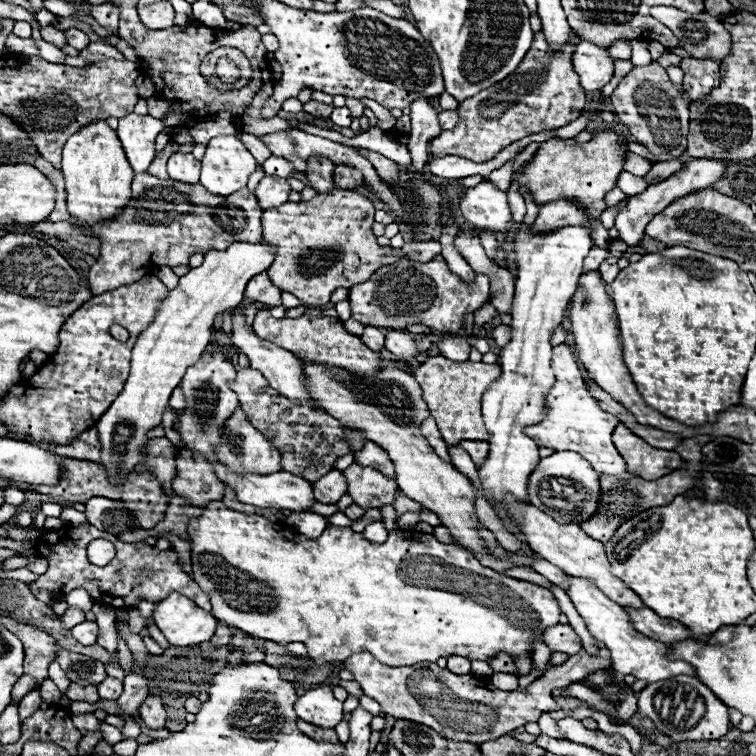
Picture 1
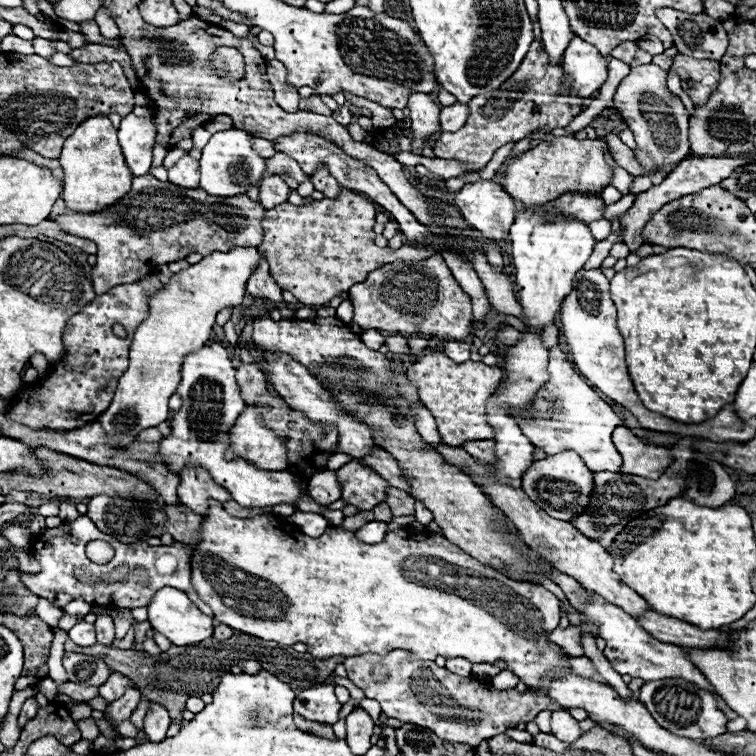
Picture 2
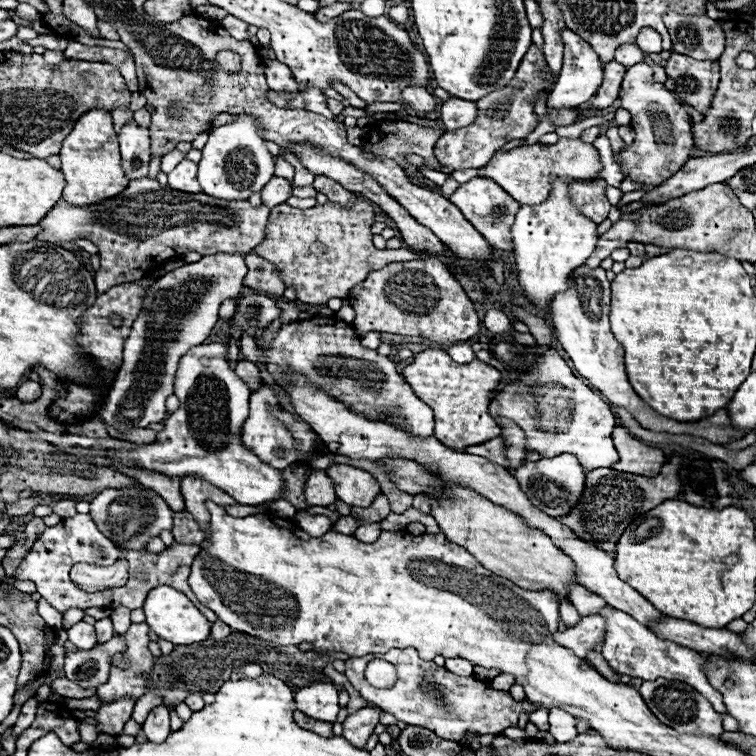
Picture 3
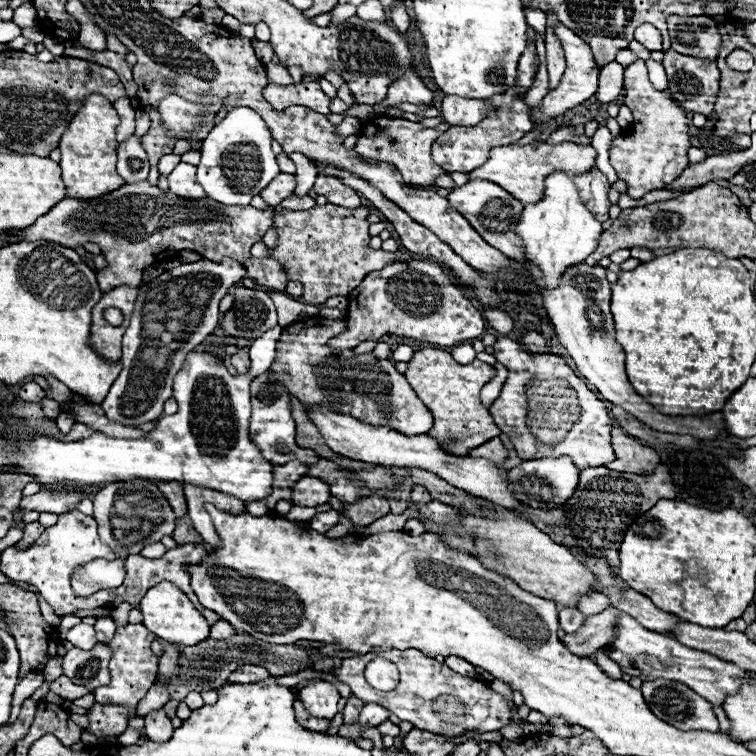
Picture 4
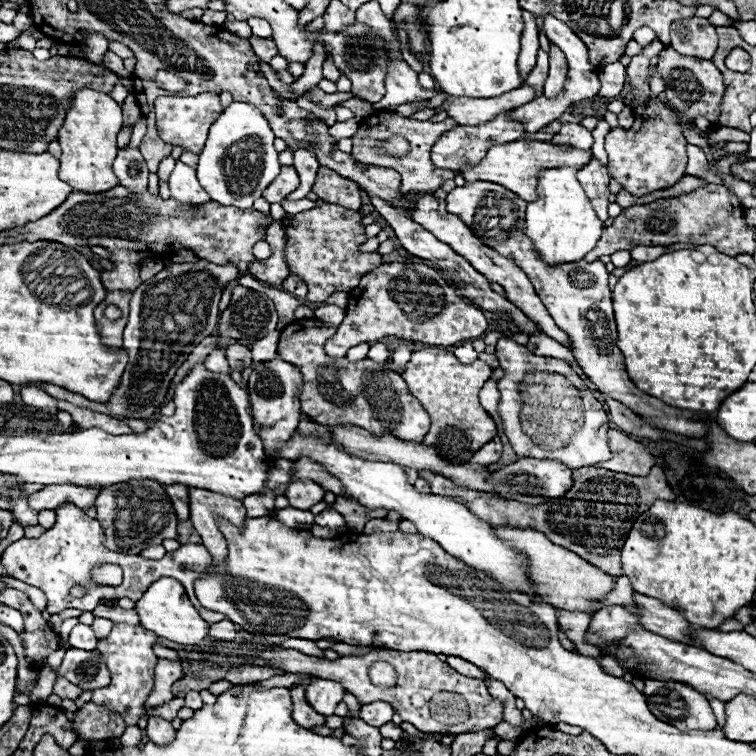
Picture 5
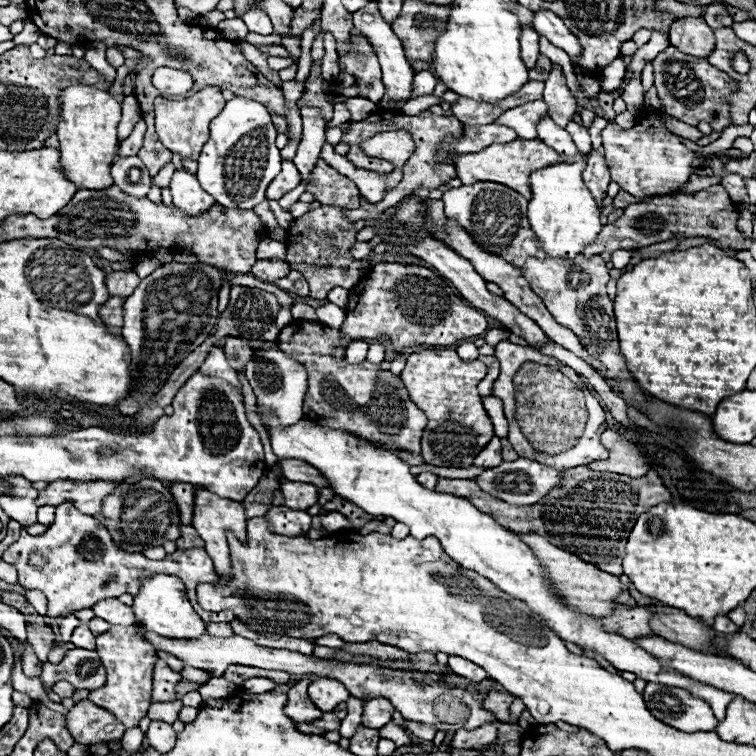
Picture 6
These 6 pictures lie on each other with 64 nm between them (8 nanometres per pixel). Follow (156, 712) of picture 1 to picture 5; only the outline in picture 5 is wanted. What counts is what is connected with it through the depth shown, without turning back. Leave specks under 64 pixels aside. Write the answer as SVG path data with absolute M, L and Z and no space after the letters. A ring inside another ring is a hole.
M150 716L150 718L148 718L146 736L148 736L150 742L154 742L156 746L168 746L168 744L174 742L176 730L172 728L172 724L170 724L168 720L158 718L158 716Z

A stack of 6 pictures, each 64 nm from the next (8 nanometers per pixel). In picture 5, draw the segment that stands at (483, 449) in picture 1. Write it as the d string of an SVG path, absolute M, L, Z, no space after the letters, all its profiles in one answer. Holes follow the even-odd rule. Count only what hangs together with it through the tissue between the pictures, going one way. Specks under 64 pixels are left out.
M496 436L494 440L490 440L490 444L482 446L474 456L472 456L472 464L482 464L482 466L490 466L490 464L496 464L500 460L500 454L502 454L502 444L500 444L500 438Z

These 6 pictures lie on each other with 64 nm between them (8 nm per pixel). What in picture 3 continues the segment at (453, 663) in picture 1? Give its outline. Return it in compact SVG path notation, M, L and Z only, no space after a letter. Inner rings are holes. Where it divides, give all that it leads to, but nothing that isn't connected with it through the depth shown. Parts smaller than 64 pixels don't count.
M448 658L446 660L446 668L458 676L472 676L472 664L468 660L462 660L462 658Z

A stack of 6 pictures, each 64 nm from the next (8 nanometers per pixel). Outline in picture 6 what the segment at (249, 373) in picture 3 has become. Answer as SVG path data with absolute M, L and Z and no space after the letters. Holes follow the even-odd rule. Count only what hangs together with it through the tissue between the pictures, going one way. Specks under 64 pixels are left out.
M228 336L224 342L224 352L226 358L230 362L230 366L234 370L242 370L246 360L252 356L252 348L244 338L236 338L236 336Z

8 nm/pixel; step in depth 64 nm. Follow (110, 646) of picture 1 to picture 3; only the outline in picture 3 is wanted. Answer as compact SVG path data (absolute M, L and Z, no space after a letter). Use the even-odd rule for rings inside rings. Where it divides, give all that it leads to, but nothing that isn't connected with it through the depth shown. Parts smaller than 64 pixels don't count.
M102 618L94 624L96 628L96 636L98 636L98 642L108 642L112 636L114 636L114 628L112 628L112 620L110 618Z

